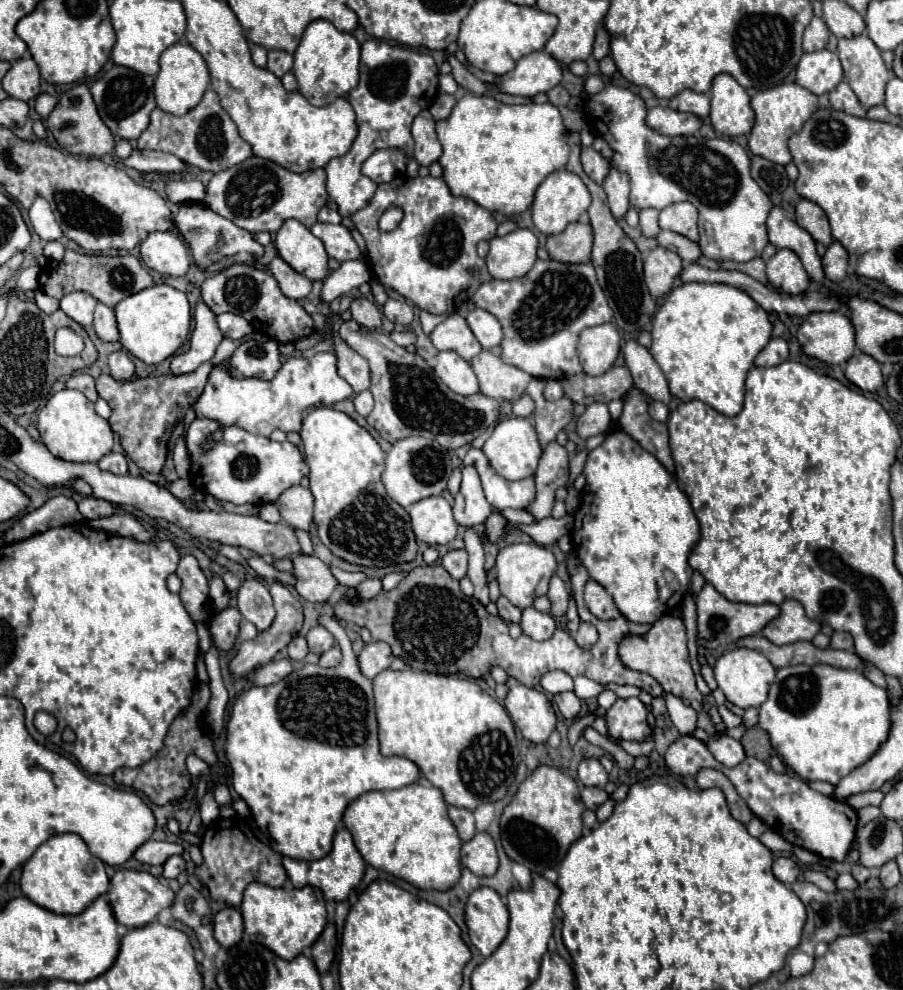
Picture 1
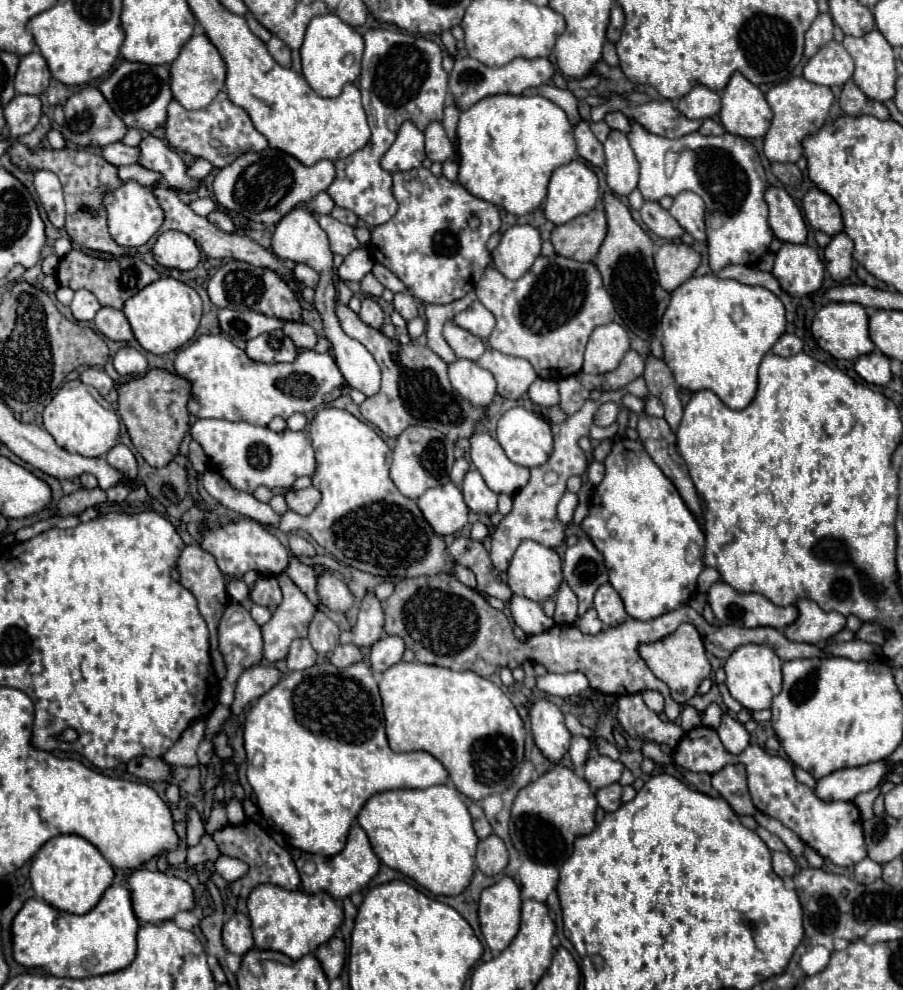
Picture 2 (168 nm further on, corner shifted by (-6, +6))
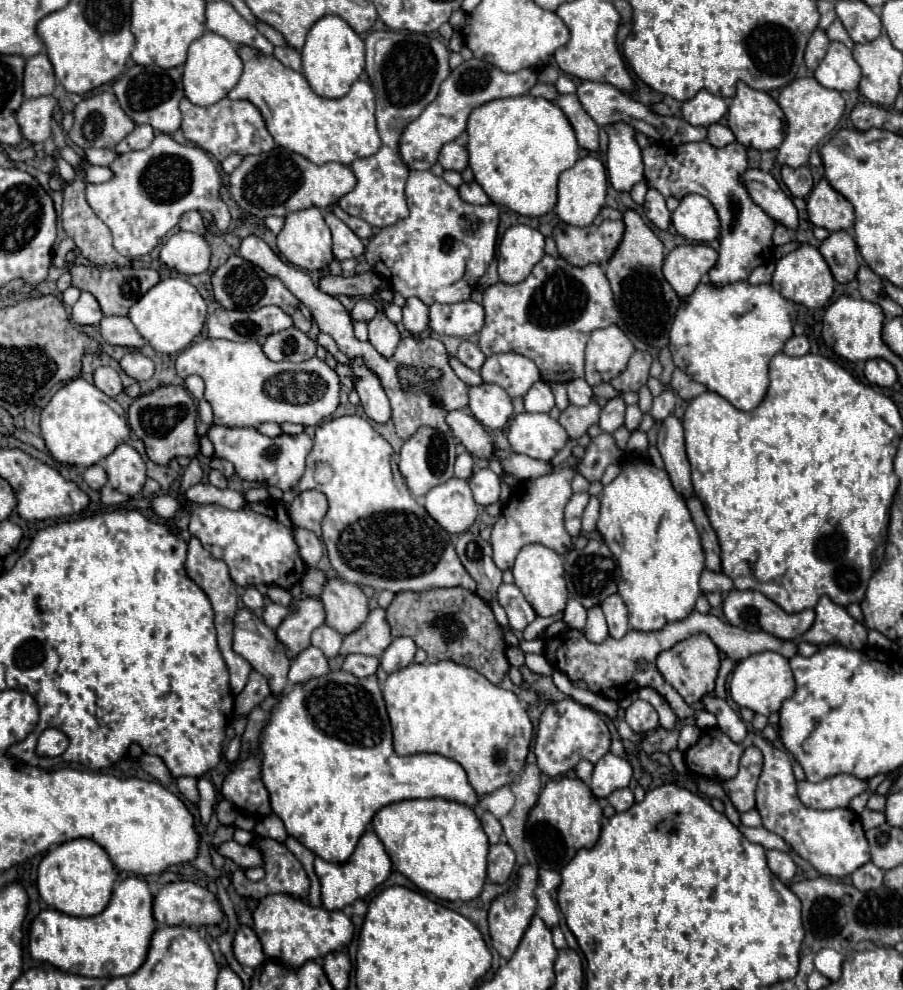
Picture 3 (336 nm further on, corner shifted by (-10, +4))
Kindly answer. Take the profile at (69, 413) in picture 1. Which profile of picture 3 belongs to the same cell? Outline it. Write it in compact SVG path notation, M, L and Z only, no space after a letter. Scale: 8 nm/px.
M74 378L62 386L40 412L40 432L54 460L68 466L88 468L122 444L130 434L130 426L124 408L116 400L108 398L84 378Z

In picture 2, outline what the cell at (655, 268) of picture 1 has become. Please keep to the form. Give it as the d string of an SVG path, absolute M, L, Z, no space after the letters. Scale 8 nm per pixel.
M666 242L656 250L654 262L660 286L666 292L672 292L698 268L700 254L684 242Z

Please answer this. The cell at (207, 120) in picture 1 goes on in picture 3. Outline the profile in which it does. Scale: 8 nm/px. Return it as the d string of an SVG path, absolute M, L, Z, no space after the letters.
M184 98L180 102L180 112L184 118L182 120L184 138L194 142L196 146L206 150L210 156L214 156L220 162L234 152L248 156L248 154L270 152L276 146L274 138L270 136L270 132L266 128L266 122L264 122L260 110L248 100L222 98L220 102L210 104L210 106L196 106L188 98Z

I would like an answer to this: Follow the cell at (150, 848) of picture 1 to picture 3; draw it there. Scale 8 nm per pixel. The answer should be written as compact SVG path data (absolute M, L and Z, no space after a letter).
M182 776L176 780L178 790L190 800L190 802L198 802L198 788L196 788L196 778L190 776Z

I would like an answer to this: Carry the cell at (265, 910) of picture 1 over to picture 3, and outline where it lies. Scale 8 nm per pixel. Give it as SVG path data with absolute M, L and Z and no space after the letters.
M270 894L262 898L254 910L254 932L266 958L278 960L290 968L300 968L308 960L322 960L328 952L344 950L352 942L354 926L342 910L328 912L290 894Z

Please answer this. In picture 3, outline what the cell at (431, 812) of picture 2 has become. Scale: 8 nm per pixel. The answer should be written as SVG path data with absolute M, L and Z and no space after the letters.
M442 798L430 800L402 800L384 806L372 820L376 836L382 840L394 868L412 880L422 892L434 894L440 900L474 900L486 882L486 858L488 858L488 836L482 832L482 824L472 808L460 802L448 802Z

